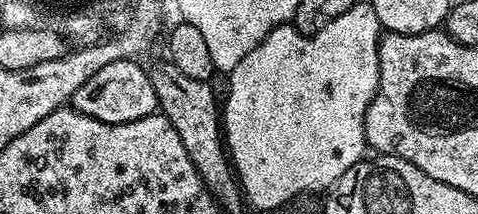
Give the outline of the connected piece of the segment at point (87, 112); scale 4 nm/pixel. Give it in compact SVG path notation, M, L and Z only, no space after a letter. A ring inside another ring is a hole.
M130 58L105 64L101 72L89 76L89 81L81 84L81 88L77 88L70 105L85 116L93 116L93 120L101 120L109 124L125 124L156 113L159 101L151 83L150 73L146 69L142 70L139 64L138 61Z

